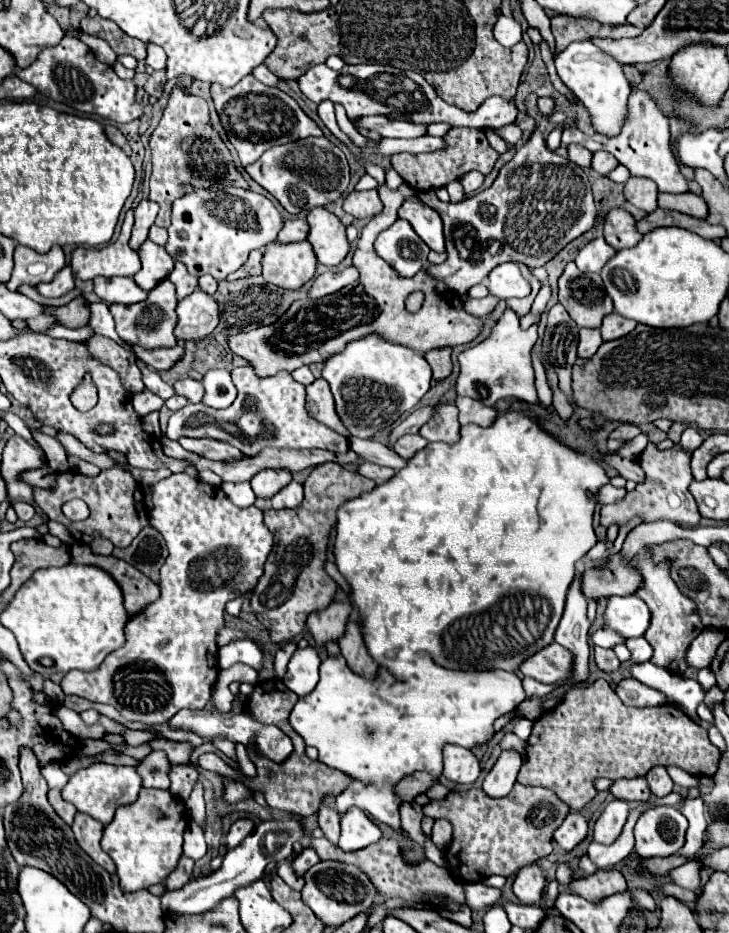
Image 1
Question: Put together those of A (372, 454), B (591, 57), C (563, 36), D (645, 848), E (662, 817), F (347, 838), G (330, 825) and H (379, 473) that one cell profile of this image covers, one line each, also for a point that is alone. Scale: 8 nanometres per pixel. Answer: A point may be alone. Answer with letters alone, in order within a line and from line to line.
A
B
C
D E
F
G
H

